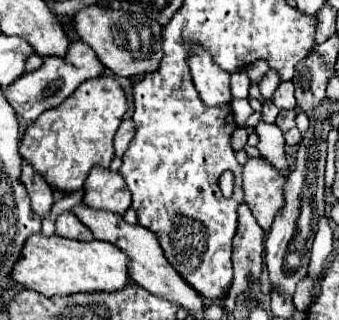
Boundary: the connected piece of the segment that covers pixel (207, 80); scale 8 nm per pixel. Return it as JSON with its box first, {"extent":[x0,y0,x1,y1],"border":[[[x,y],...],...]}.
{"extent":[188,50,232,108],"border":[[[194,50],[188,58],[194,86],[202,98],[202,102],[210,108],[228,106],[232,102],[230,90],[230,74],[214,64],[210,54],[204,50]]]}

